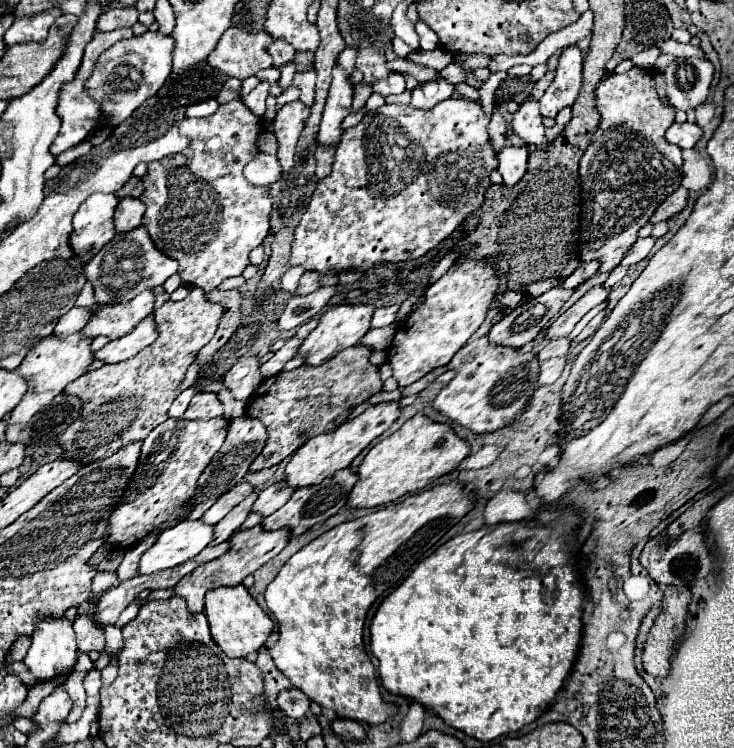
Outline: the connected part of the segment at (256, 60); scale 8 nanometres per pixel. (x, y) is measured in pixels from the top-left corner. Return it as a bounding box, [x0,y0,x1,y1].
[208,27,272,79]

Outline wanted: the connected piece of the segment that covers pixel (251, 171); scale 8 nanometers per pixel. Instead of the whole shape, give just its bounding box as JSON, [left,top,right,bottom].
[244,153,282,187]

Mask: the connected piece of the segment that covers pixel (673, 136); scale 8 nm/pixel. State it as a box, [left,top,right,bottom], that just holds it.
[666,123,702,149]

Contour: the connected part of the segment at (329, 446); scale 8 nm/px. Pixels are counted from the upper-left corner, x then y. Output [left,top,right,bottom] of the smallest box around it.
[284,401,400,487]

